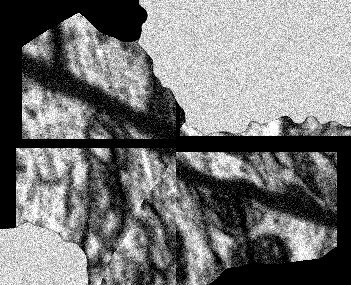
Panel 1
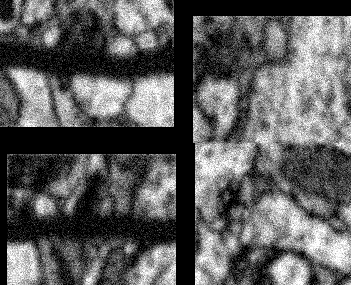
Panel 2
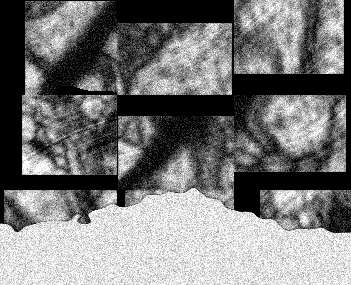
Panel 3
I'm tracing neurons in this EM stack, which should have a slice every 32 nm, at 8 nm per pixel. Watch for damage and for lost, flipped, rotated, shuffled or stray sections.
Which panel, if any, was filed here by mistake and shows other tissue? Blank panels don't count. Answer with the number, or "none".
none

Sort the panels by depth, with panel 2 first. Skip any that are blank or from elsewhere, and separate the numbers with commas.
2, 3, 1

